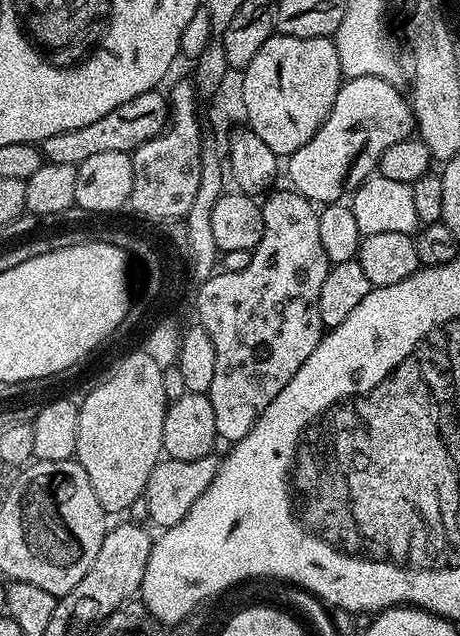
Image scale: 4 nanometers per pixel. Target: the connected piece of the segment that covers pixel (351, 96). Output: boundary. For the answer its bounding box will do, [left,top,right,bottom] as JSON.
[288,76,414,204]

